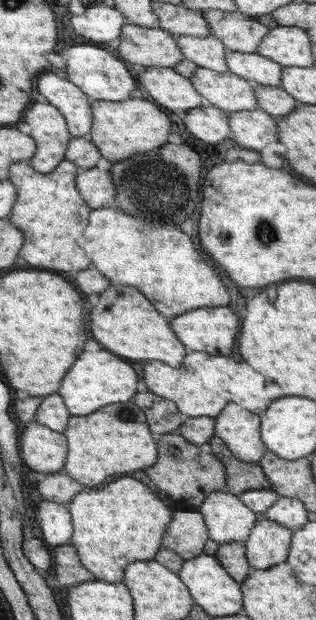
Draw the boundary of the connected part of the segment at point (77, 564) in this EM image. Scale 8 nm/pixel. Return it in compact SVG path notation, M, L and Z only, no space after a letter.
M68 543L51 548L55 579L62 586L70 587L77 583L96 580L80 561L76 548Z

